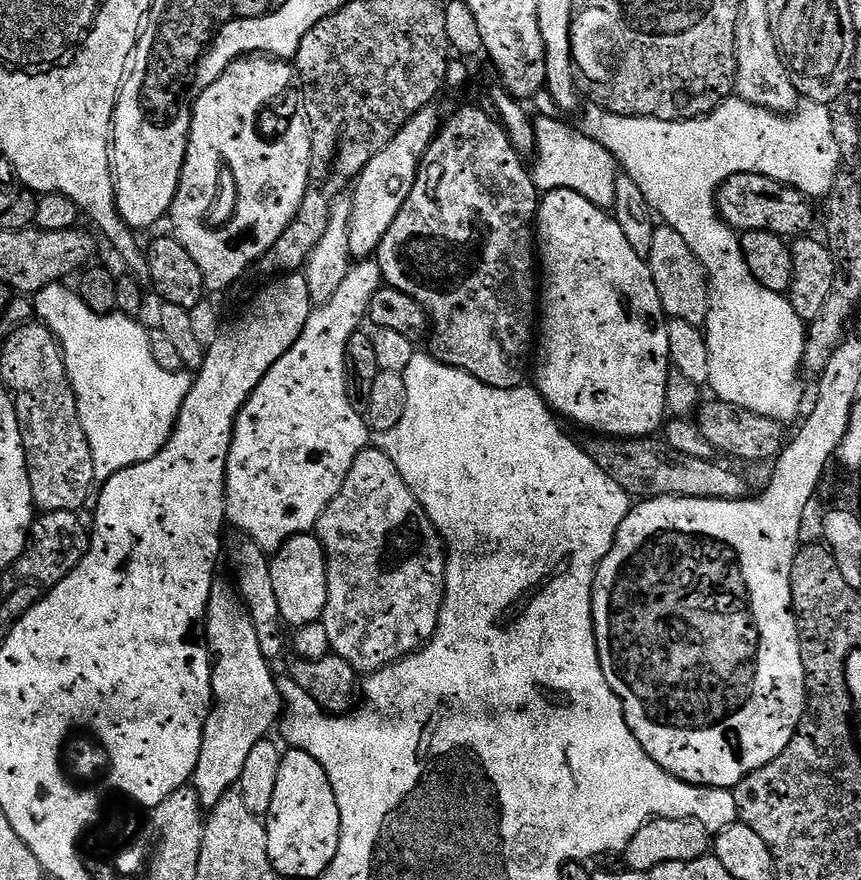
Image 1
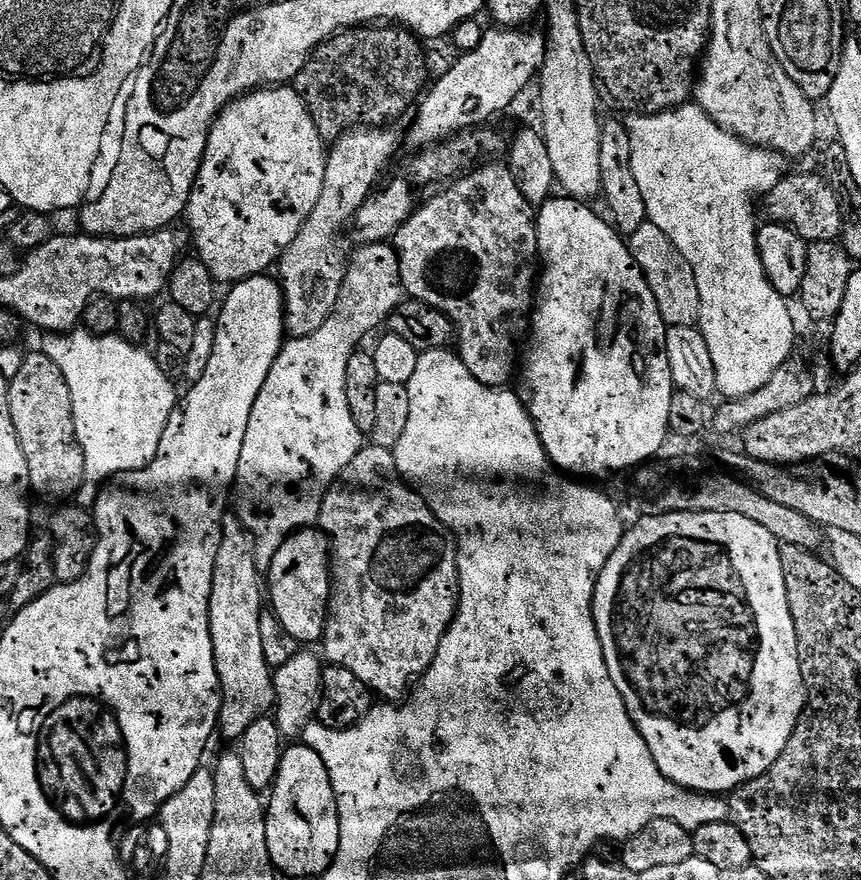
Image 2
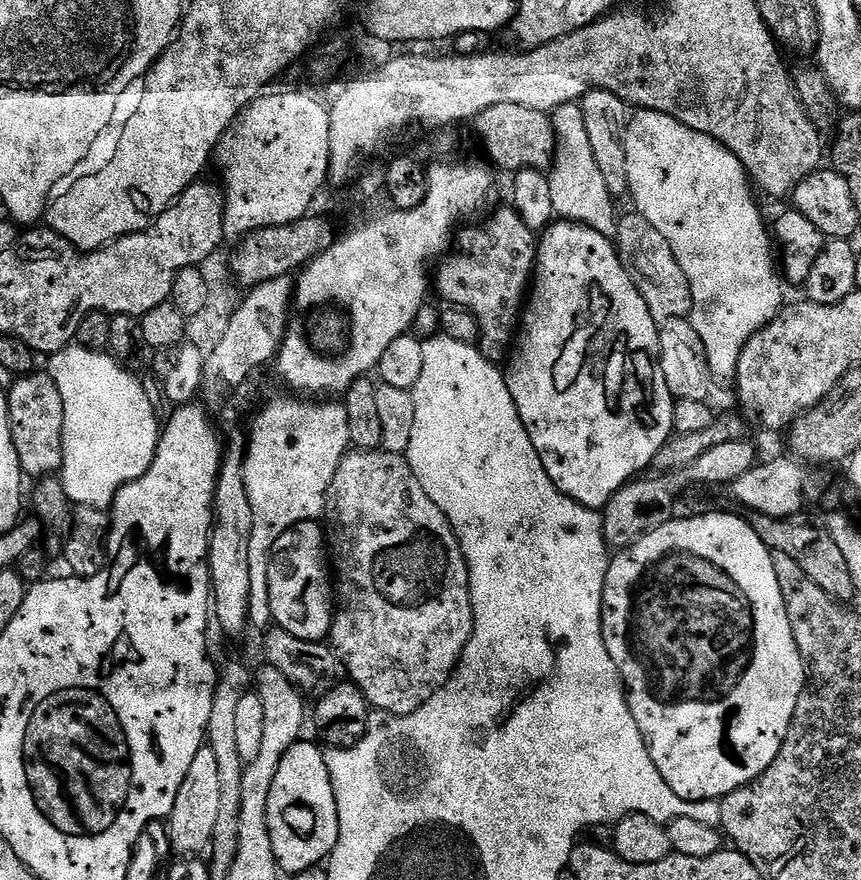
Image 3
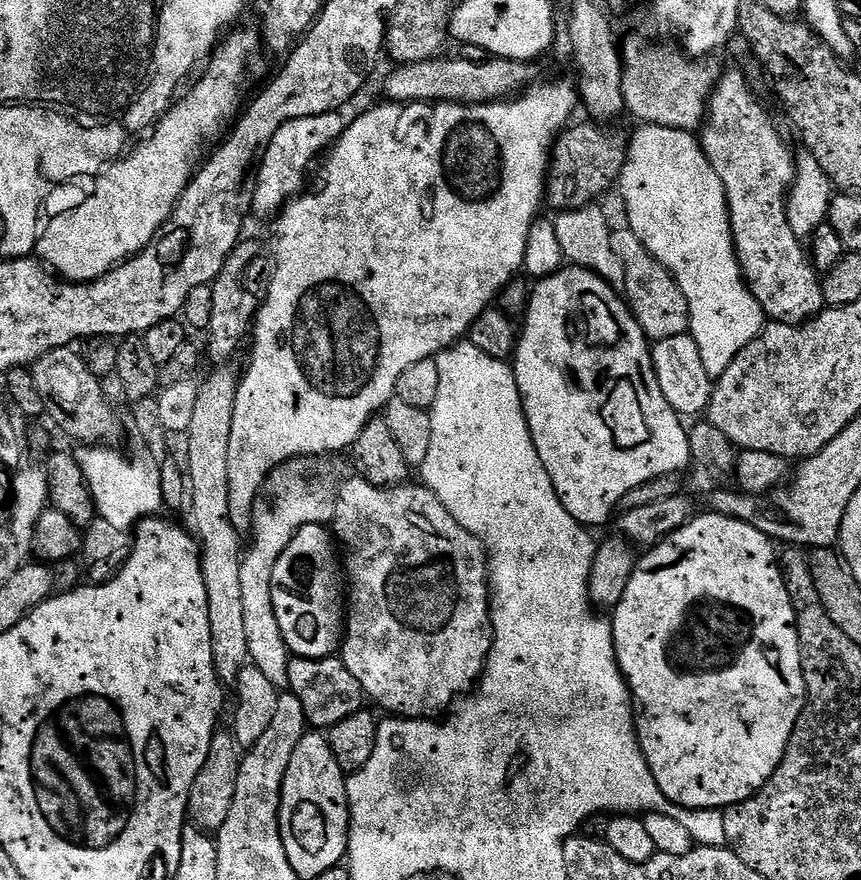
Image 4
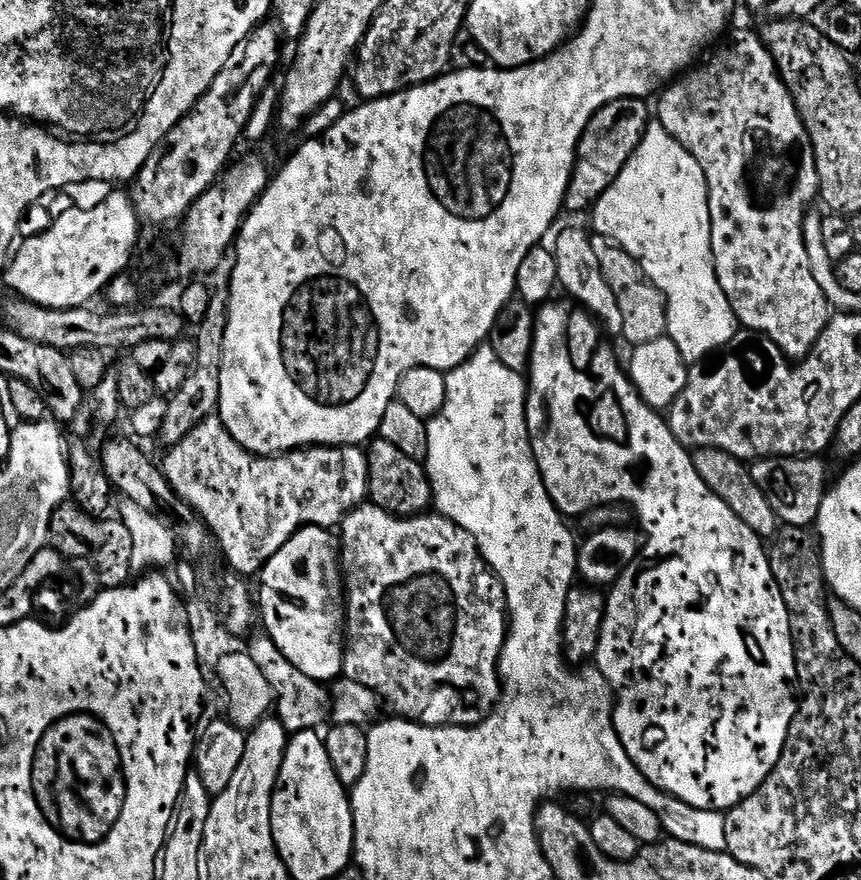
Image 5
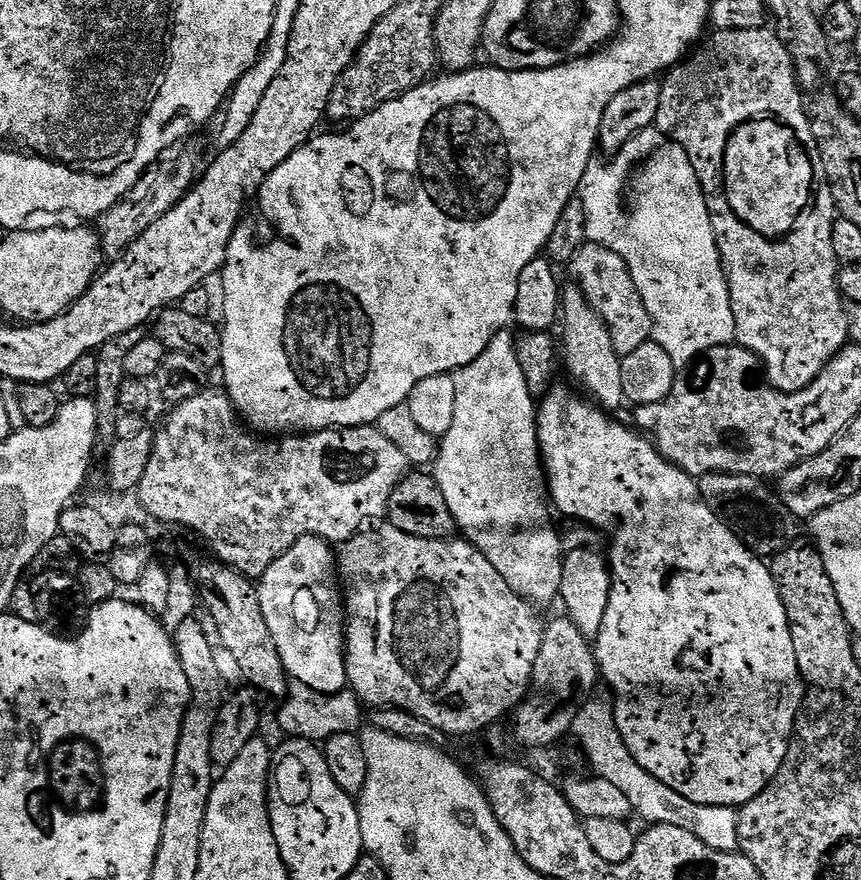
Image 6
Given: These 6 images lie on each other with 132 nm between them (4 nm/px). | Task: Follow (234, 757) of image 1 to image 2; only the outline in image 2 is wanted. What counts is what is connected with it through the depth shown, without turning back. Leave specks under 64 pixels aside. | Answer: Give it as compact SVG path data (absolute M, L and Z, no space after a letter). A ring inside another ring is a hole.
M228 514L224 517L222 530L222 546L218 546L218 558L214 558L214 582L210 586L210 634L214 646L216 669L220 679L220 722L219 735L224 735L232 742L250 730L250 726L259 716L265 715L276 703L276 687L272 685L274 670L266 662L266 654L262 654L262 630L260 629L260 592L262 596L262 574L256 565L256 543L250 530L240 520L239 515Z

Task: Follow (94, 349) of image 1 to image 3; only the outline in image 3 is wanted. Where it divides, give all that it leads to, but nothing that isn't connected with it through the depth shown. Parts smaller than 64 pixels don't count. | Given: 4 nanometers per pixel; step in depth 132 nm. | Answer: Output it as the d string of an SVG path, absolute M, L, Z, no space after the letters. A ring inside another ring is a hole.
M70 346L63 352L49 357L46 374L51 377L55 385L58 386L59 393L63 400L63 467L60 471L60 481L68 495L68 501L76 508L98 508L101 510L111 509L117 500L117 496L125 487L143 479L151 470L152 463L156 457L156 447L160 445L160 434L162 431L162 420L156 417L156 408L152 405L152 400L148 397L146 389L140 385L141 377L133 374L116 359L115 355L105 354L104 352L93 352L92 349L83 346Z

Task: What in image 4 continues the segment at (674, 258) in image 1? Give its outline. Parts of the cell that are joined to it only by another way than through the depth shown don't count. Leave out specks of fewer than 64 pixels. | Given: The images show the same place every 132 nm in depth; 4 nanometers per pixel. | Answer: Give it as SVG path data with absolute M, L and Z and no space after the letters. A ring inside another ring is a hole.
M627 226L612 228L610 250L614 252L614 258L618 258L618 262L622 264L622 295L633 318L638 322L641 333L652 342L685 335L688 332L688 303L671 272L667 272L649 254L646 246L642 246L642 242Z

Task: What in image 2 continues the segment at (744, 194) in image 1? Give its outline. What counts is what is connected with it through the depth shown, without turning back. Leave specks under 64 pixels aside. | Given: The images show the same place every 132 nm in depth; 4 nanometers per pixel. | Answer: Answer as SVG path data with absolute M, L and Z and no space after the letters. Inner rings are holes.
M785 174L778 186L762 197L762 212L769 221L787 224L796 233L809 242L817 240L841 239L844 231L844 215L840 209L840 199L833 188L828 185L823 175L792 176Z

